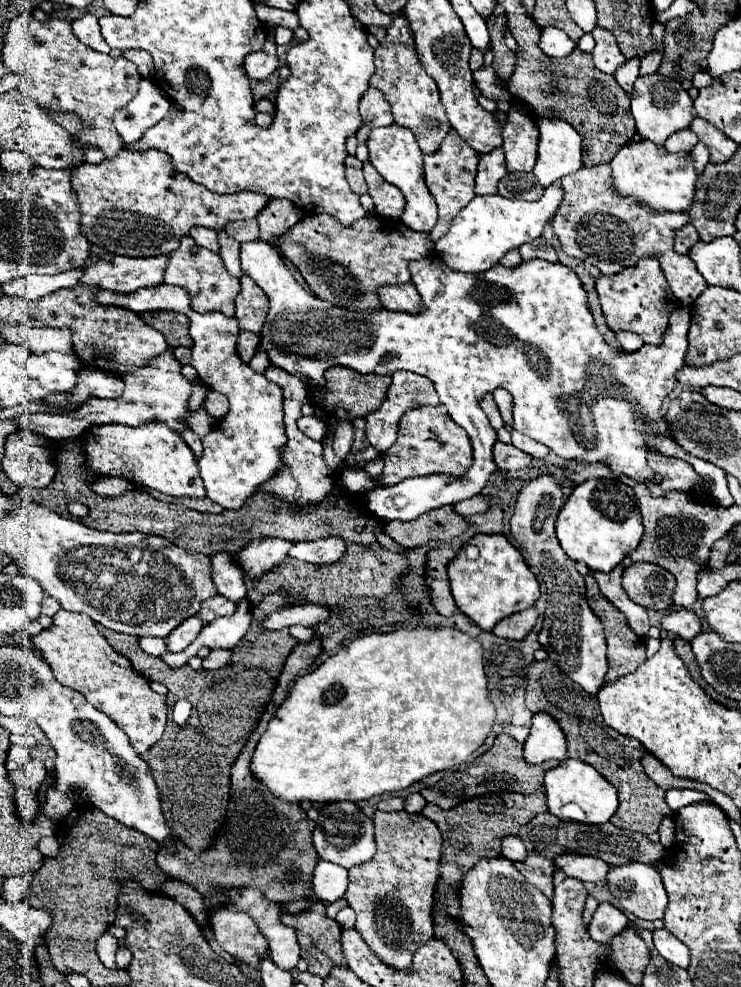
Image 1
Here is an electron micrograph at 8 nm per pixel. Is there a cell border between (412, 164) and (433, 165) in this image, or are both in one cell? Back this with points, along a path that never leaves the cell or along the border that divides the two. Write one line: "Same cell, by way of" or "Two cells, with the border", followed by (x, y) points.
Two cells, with the border (423, 154), (423, 179), (426, 181), (431, 197), (434, 197), (438, 213), (436, 225), (430, 233)

